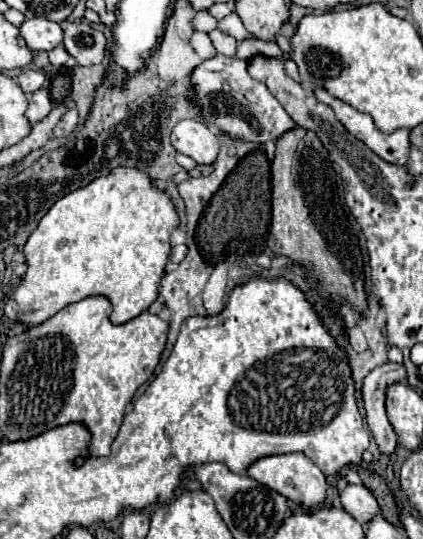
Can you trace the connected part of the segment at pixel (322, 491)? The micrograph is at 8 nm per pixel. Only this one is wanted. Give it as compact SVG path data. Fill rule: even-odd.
M286 453L286 455L268 455L256 459L248 469L248 477L260 481L262 485L278 491L286 499L302 505L302 507L318 507L324 503L326 497L326 483L324 473L304 455L304 453Z

